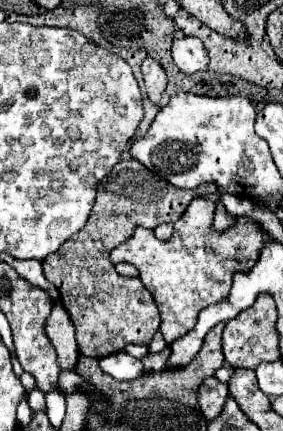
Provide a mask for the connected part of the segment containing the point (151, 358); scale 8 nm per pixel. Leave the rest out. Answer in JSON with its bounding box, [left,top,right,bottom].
[142,345,170,372]

